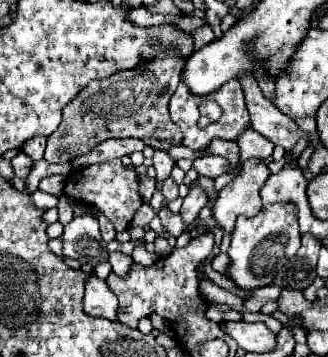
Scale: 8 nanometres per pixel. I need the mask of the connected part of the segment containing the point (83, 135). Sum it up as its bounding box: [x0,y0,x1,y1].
[44,39,186,163]

